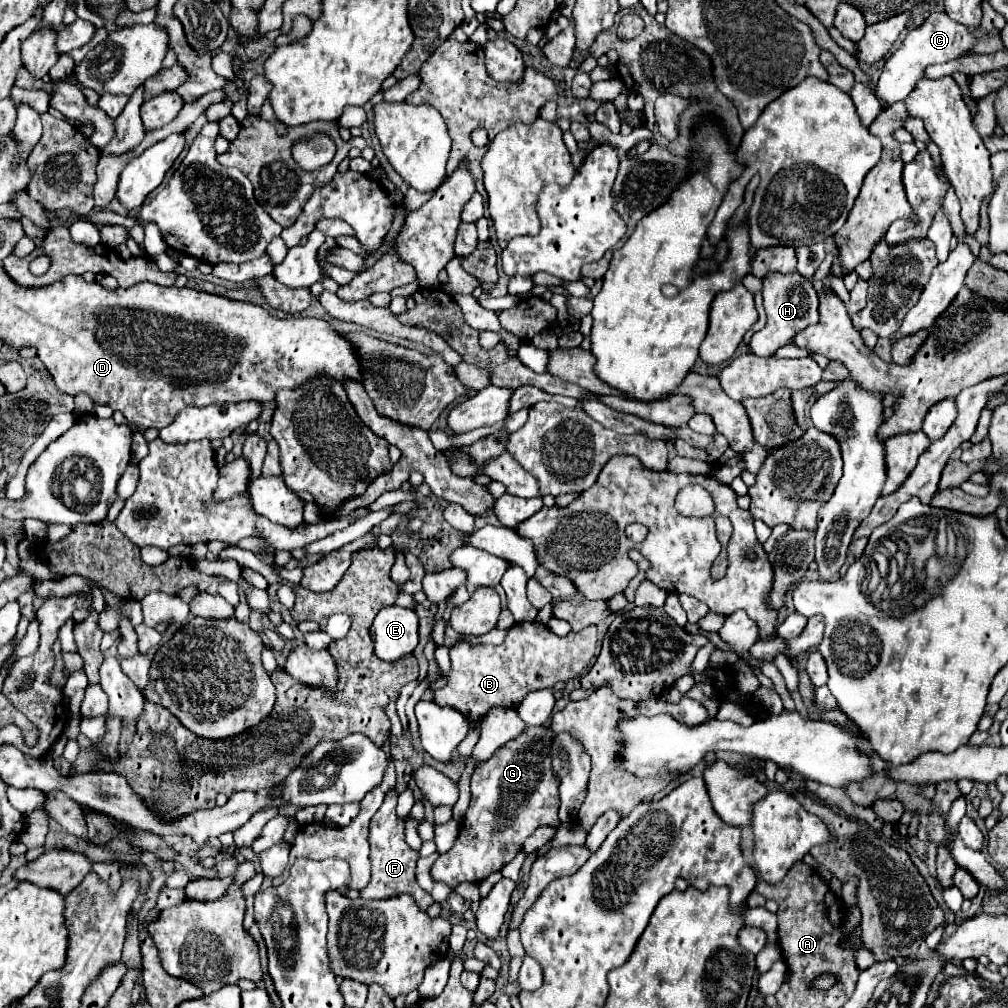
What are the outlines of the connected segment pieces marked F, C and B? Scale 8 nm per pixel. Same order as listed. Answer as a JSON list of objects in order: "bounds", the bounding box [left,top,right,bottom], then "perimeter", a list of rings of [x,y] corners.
[{"bounds":[361,789,433,911],"perimeter":[[[391,789],[391,793],[385,795],[383,805],[379,807],[379,811],[375,813],[373,821],[371,821],[371,831],[369,831],[369,843],[371,843],[371,881],[369,885],[361,891],[363,899],[389,899],[395,897],[399,893],[409,893],[421,911],[427,911],[429,905],[433,905],[433,897],[423,891],[415,879],[415,863],[419,859],[419,853],[413,851],[407,843],[405,843],[405,821],[397,815],[395,807],[397,807],[397,791]]]},{"bounds":[875,13,975,107],"perimeter":[[[933,13],[927,17],[922,25],[909,31],[903,45],[899,47],[897,53],[893,53],[879,77],[879,83],[875,87],[875,97],[881,103],[881,107],[889,107],[899,99],[907,99],[907,95],[915,89],[915,83],[923,77],[923,71],[927,65],[935,63],[947,63],[963,53],[969,53],[975,45],[975,29],[967,29],[961,23],[955,23],[946,15],[946,13]]]},{"bounds":[435,621,597,719],"perimeter":[[[523,621],[515,623],[507,629],[505,641],[501,645],[477,645],[471,647],[467,643],[457,643],[451,647],[451,673],[445,687],[435,691],[435,703],[447,705],[451,709],[457,709],[465,717],[479,719],[483,717],[491,707],[517,707],[519,701],[529,691],[539,691],[545,687],[553,687],[557,681],[569,681],[573,677],[579,677],[585,673],[597,643],[597,631],[595,627],[587,627],[579,633],[569,633],[565,637],[555,635],[547,625],[537,621]]]}]

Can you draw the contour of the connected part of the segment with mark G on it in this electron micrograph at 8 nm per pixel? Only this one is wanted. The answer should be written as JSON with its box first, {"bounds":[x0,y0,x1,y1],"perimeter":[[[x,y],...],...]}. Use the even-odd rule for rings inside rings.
{"bounds":[431,727,559,889],"perimeter":[[[525,727],[523,735],[505,743],[491,759],[475,767],[471,775],[471,805],[463,817],[463,827],[459,829],[455,845],[439,855],[431,867],[431,877],[435,881],[447,883],[451,889],[463,881],[479,883],[489,873],[509,863],[537,827],[559,825],[559,779],[551,769],[549,743],[549,729]],[[509,819],[511,823],[507,825]]]}

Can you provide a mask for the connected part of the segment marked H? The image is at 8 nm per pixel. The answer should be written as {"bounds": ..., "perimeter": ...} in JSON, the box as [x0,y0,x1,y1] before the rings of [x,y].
{"bounds":[751,273,819,357],"perimeter":[[[767,273],[763,277],[763,305],[767,313],[767,325],[751,337],[751,351],[759,357],[771,357],[779,347],[787,345],[795,333],[805,329],[811,323],[819,321],[819,297],[809,279],[805,279],[801,273]]]}

